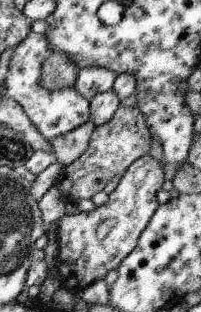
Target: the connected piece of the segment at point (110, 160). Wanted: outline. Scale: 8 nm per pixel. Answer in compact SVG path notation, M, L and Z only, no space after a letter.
M134 106L118 107L107 123L94 127L85 151L60 170L54 183L59 185L63 201L75 204L77 199L91 199L94 194L103 190L112 177L125 172L135 159L148 155L149 143L151 139L149 129L145 125L145 117Z

